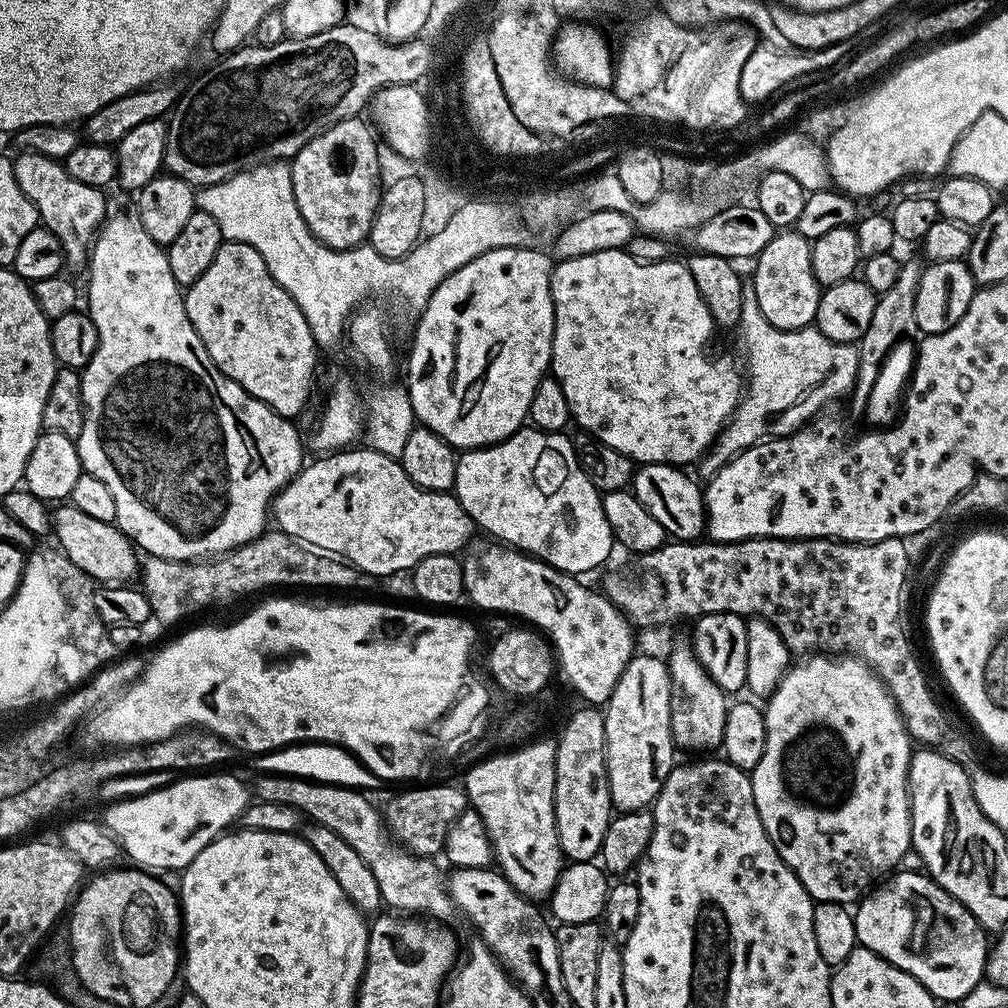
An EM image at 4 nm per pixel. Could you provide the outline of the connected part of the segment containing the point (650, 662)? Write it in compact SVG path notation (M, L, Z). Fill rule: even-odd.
M633 655L622 678L614 686L614 694L608 699L604 714L604 758L608 762L608 793L612 795L612 807L620 812L633 812L655 804L666 778L674 767L672 761L672 727L670 726L670 674L668 665L656 656Z

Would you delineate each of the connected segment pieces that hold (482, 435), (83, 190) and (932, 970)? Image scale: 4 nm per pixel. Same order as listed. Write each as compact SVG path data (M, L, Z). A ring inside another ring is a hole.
M524 246L490 250L454 270L436 287L430 302L419 313L420 321L408 352L406 391L417 421L434 430L451 448L491 448L525 427L534 390L538 390L538 382L544 379L552 362L556 321L552 305L553 267L547 251L536 256Z
M21 151L19 155L20 157L12 160L12 169L22 194L30 198L30 202L34 202L40 215L40 224L49 228L58 238L65 261L69 265L83 265L89 259L93 239L104 220L105 193L70 178L61 161L33 152Z
M897 871L859 901L859 908L854 912L857 943L899 969L906 970L916 981L922 982L937 1001L963 1001L973 989L981 985L985 977L990 951L989 935L948 891L942 890L930 876L917 872Z

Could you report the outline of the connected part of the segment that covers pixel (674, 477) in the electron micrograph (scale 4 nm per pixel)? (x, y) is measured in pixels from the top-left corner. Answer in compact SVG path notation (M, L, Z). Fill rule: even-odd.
M640 464L633 471L630 491L655 520L662 522L665 533L673 541L696 542L706 528L704 494L701 485L696 485L684 472L687 471L675 464Z

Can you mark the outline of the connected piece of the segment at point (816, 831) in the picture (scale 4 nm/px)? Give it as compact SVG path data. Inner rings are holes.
M812 654L801 664L793 663L780 685L772 691L763 705L766 722L766 744L758 766L751 772L752 793L762 826L774 842L774 850L790 866L790 870L802 882L804 889L811 894L813 901L826 904L851 905L859 901L873 887L872 880L887 877L901 863L903 855L912 848L912 827L910 826L910 798L908 797L908 767L914 751L914 741L908 735L904 719L892 701L888 688L878 679L875 672L863 660L852 654Z

